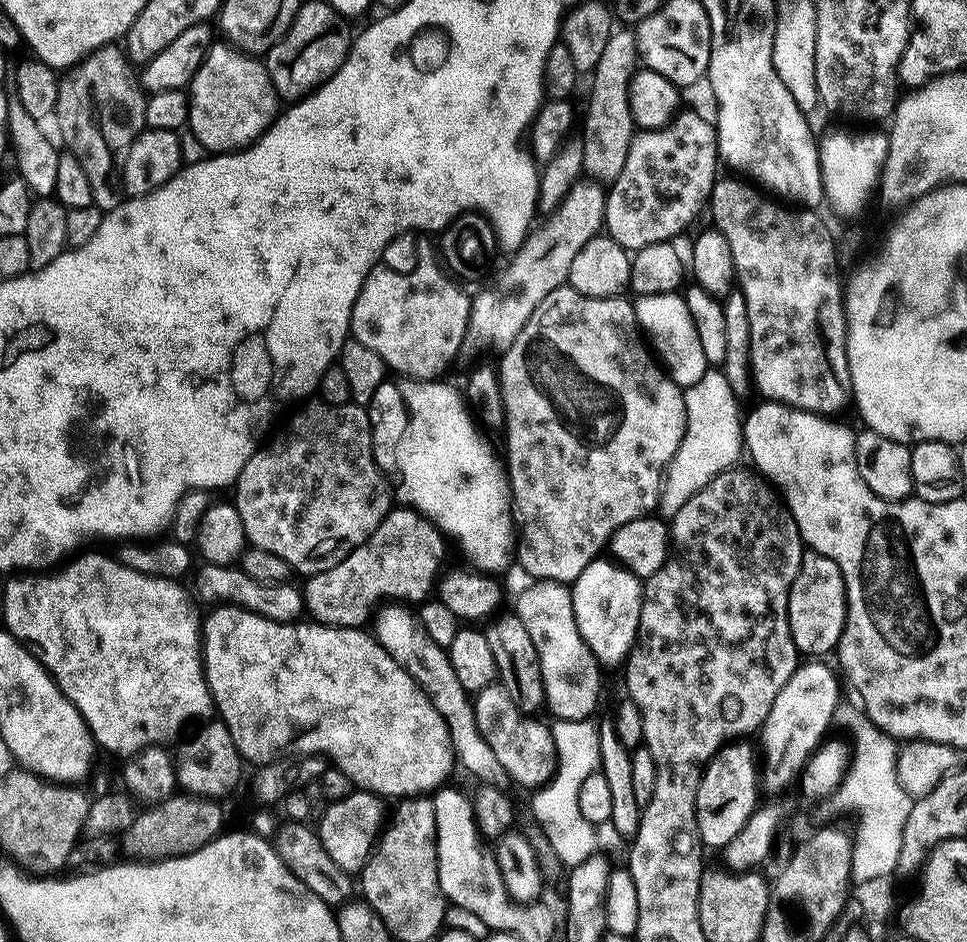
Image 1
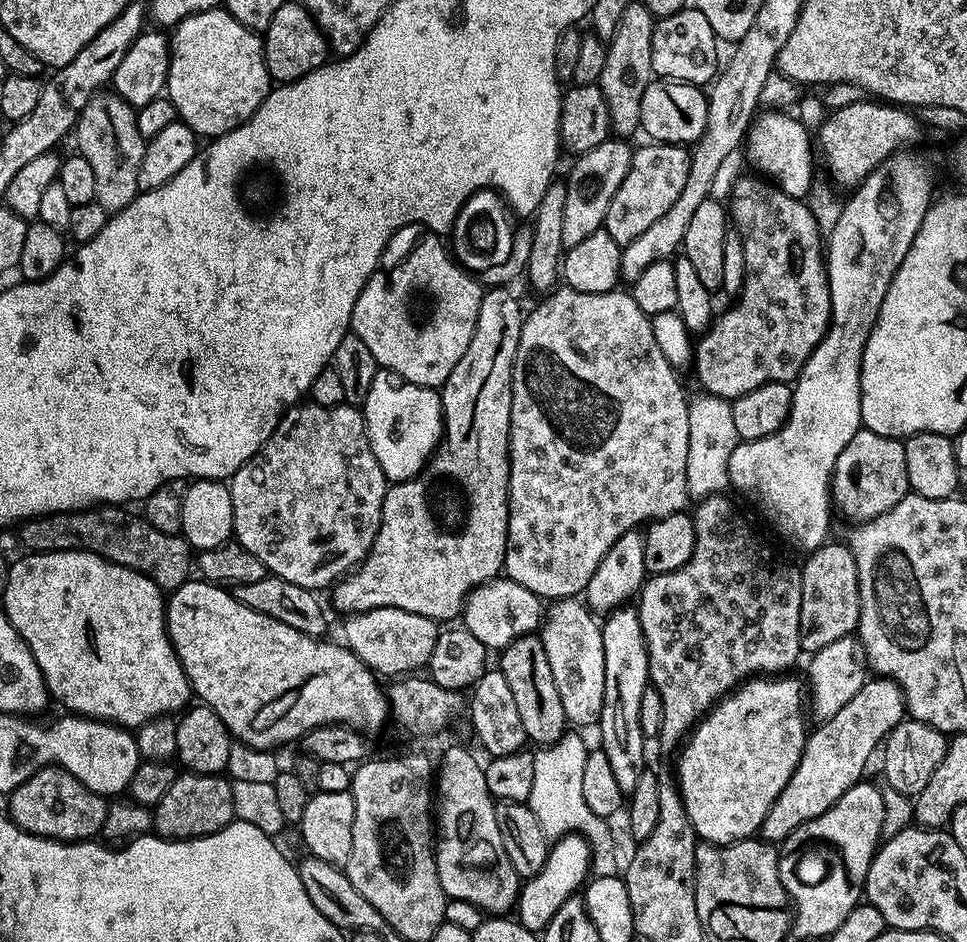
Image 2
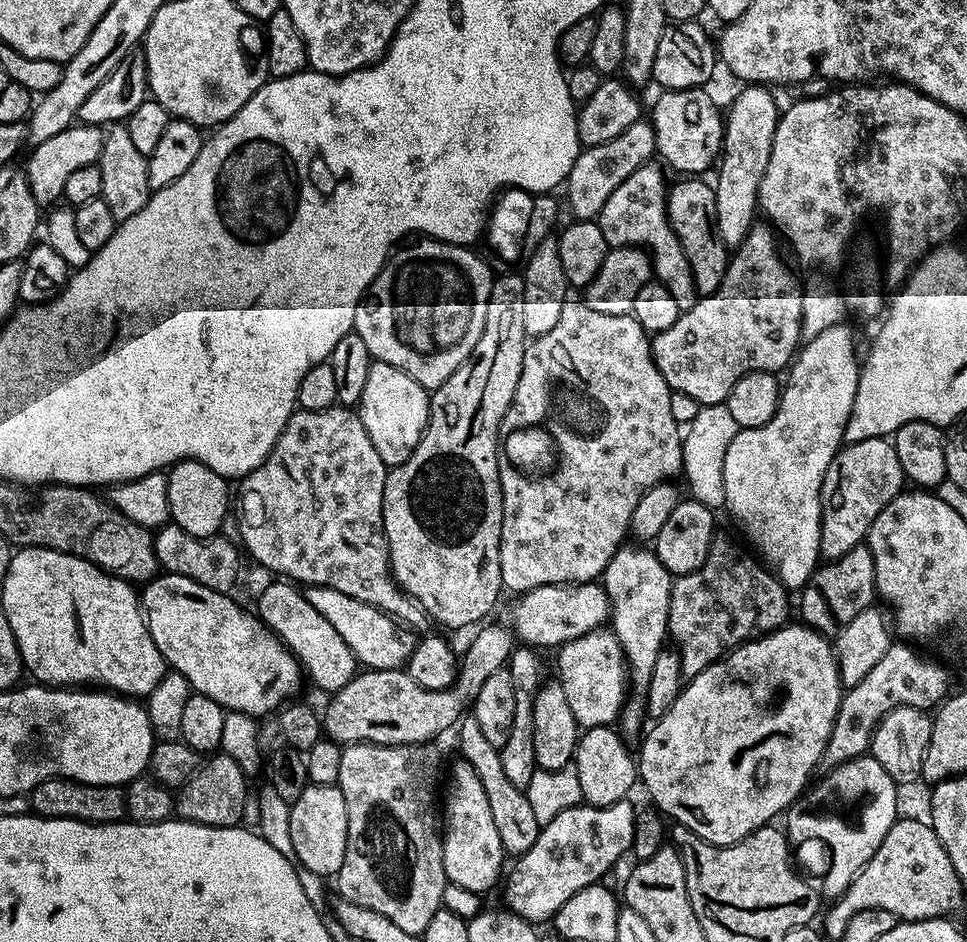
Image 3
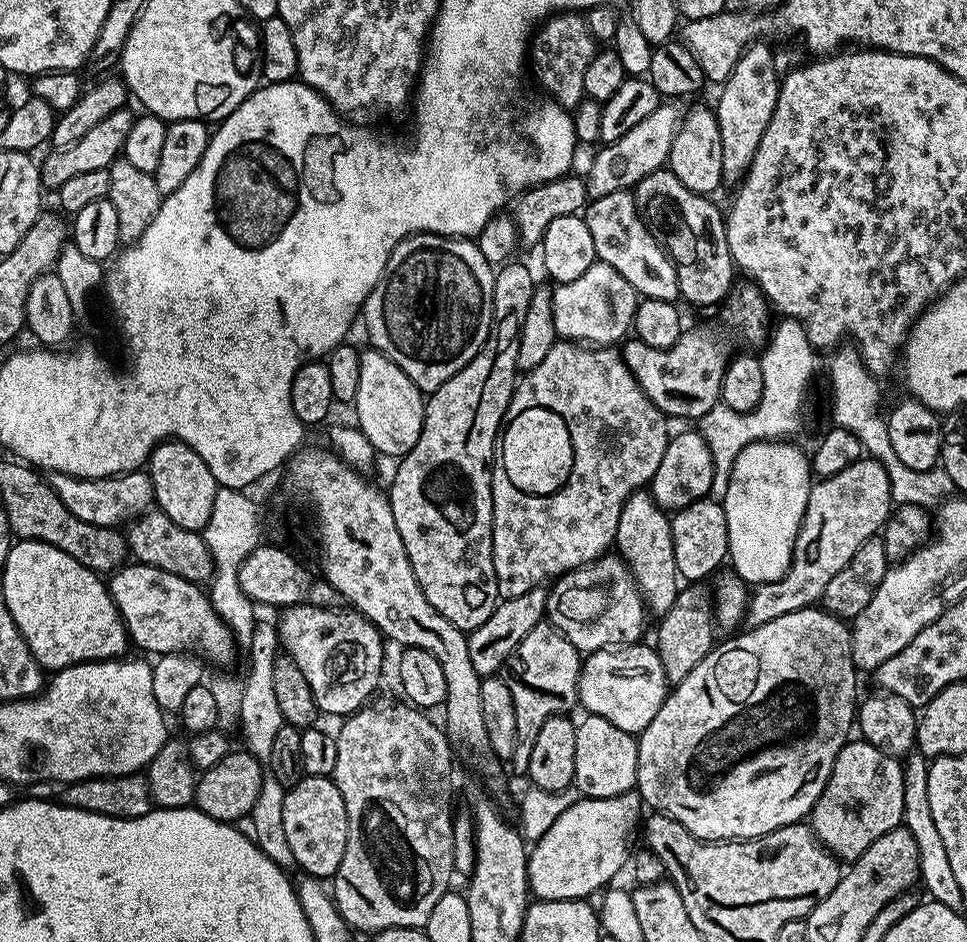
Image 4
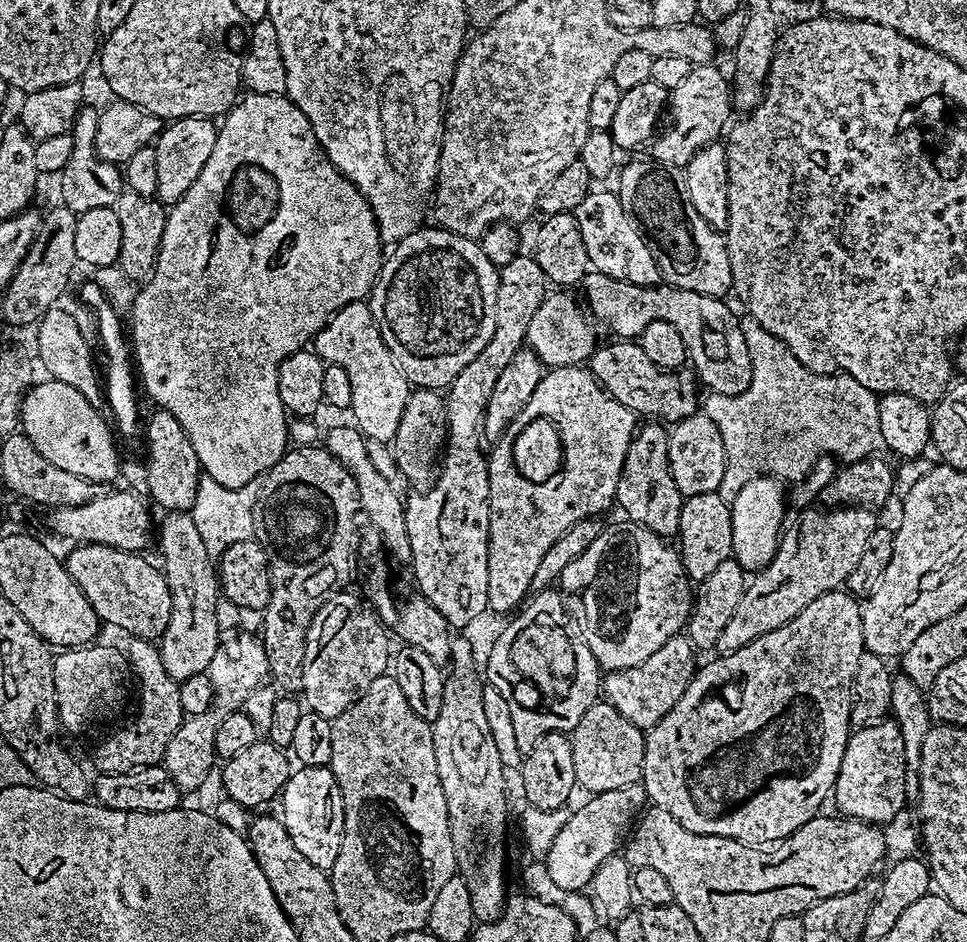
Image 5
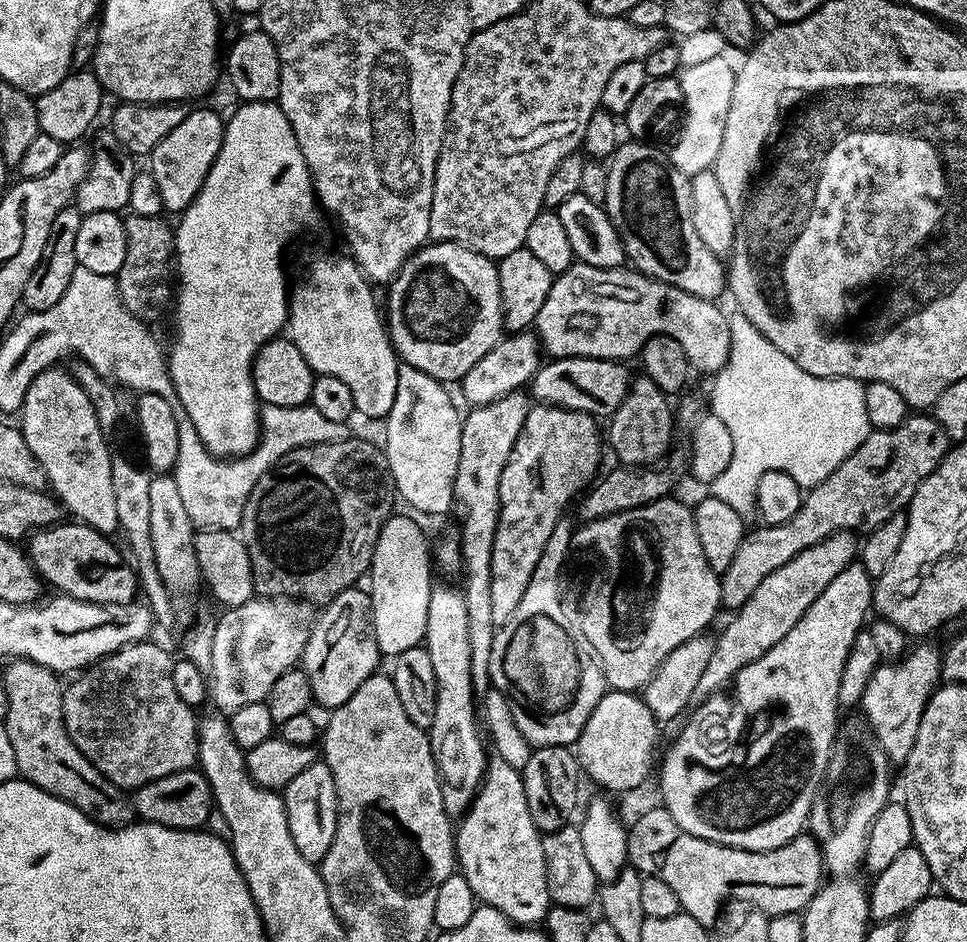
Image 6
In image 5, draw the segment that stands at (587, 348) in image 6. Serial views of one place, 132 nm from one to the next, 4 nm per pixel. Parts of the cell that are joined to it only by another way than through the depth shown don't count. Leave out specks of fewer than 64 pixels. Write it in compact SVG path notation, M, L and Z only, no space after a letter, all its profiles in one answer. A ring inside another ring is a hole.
M592 270L584 277L582 289L588 295L586 308L596 315L616 338L638 338L650 322L670 322L678 329L682 342L686 342L688 359L701 385L708 392L727 396L742 394L752 381L750 350L746 350L746 338L742 334L740 316L732 313L718 296L698 294L694 290L682 290L671 286L634 286L625 280L615 280L606 274Z

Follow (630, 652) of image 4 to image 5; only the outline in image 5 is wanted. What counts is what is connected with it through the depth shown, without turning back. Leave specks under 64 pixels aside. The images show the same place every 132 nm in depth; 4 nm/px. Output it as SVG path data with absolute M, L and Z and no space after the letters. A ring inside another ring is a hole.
M681 634L670 638L659 650L654 650L646 662L638 662L638 666L630 666L624 670L607 673L602 680L602 696L607 703L622 714L622 718L634 722L634 726L642 729L653 728L670 710L674 710L674 702L682 698L692 675L698 667L697 649L692 647L687 635Z

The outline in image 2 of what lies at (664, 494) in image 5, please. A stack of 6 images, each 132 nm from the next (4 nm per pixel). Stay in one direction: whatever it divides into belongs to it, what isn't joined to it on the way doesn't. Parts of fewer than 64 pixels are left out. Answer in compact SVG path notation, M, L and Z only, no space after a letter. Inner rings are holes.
M632 606L613 608L607 613L600 633L606 662L606 686L602 694L602 714L598 721L598 729L600 728L598 748L610 761L610 770L614 770L614 778L620 789L625 794L631 794L634 782L638 782L638 774L646 770L644 764L646 737L642 734L642 726L638 726L638 709L642 703L642 694L650 687L648 647L642 634L639 611Z

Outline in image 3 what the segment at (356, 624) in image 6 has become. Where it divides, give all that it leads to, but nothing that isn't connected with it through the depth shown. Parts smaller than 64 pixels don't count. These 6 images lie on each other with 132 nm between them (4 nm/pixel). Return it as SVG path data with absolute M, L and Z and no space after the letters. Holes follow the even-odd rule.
M276 582L268 584L260 592L256 600L255 615L264 621L278 639L296 656L303 675L308 676L320 688L325 688L328 694L338 691L346 682L350 682L358 671L358 661L355 654L342 642L338 630L306 602L303 591L292 582Z

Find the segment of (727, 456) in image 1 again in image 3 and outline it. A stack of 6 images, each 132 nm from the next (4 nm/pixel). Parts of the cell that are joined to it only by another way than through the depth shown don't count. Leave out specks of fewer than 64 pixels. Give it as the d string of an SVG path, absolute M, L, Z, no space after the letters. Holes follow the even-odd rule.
M727 403L706 404L695 409L696 417L692 425L687 425L683 433L684 467L683 479L688 479L687 495L691 499L702 502L702 506L713 510L724 508L724 483L722 482L722 466L726 462L726 446L734 442L737 426L734 418L730 418Z

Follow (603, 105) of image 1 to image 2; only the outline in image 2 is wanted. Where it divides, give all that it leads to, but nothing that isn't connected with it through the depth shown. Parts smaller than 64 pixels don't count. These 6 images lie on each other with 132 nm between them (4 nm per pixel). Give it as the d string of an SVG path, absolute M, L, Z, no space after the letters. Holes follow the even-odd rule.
M634 2L626 6L626 14L622 14L622 22L618 22L618 30L607 45L606 66L602 66L598 83L606 100L611 131L620 138L632 138L635 132L641 131L642 94L646 94L646 86L650 86L654 79L652 39L656 22L657 17L646 10L644 3Z

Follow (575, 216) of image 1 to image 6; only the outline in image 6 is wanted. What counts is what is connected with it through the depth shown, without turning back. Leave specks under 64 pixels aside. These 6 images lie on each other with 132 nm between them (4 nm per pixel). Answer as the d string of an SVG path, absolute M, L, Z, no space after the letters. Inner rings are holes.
M727 55L719 56L689 68L681 68L678 79L682 86L682 109L684 108L684 125L676 136L672 148L667 149L668 158L682 174L691 178L694 174L709 171L718 158L718 149L722 146L722 133L726 130L726 113L730 110L730 97L734 94L736 68L728 61Z

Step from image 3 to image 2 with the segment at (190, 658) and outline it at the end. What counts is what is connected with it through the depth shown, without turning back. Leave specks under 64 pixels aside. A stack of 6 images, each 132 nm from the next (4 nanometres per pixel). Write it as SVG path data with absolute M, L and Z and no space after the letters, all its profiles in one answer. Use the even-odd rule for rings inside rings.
M189 578L182 586L171 589L166 600L164 610L164 624L168 627L168 637L172 643L172 649L176 651L176 657L180 659L180 665L184 667L184 673L188 679L188 685L192 687L193 693L198 697L199 703L207 704L218 718L226 726L228 735L235 738L241 744L248 744L251 748L262 748L265 750L280 750L283 744L288 744L291 740L299 741L305 734L315 728L321 728L324 724L346 724L349 728L359 730L361 733L376 732L390 720L390 709L385 689L380 689L381 681L377 673L367 668L348 647L343 643L331 644L328 638L317 638L307 636L294 626L286 626L286 622L278 622L278 618L270 618L270 614L262 614L250 606L246 606L227 587L211 583L203 578Z

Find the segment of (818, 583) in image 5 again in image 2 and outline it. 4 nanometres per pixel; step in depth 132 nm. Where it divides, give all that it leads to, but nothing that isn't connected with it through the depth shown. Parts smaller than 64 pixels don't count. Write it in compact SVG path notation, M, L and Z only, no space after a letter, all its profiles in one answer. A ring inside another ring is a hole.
M861 427L854 438L846 442L842 454L838 454L838 462L832 471L830 499L835 511L851 522L873 520L883 512L889 512L909 492L903 443L895 436L874 434Z

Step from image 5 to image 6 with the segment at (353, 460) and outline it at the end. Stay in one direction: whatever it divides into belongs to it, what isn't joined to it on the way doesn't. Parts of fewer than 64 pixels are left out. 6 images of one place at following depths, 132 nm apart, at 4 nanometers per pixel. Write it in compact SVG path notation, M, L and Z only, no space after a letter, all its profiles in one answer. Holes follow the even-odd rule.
M399 514L389 516L378 534L370 569L372 621L381 657L395 658L398 654L402 654L402 650L410 650L423 645L426 634L426 614L430 610L430 594L434 583L432 572L434 573L434 556L430 551L430 544L428 548L428 540L424 537L423 530L408 516L399 516Z

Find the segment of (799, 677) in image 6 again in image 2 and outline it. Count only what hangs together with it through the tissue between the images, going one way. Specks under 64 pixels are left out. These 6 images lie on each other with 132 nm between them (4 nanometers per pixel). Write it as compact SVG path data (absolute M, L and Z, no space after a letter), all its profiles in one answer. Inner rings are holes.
M780 674L775 678L749 678L704 713L679 749L680 761L676 764L674 775L697 837L718 845L735 844L738 840L755 837L764 825L770 806L774 806L786 782L790 782L790 774L794 774L798 766L805 739L800 684L792 674Z

